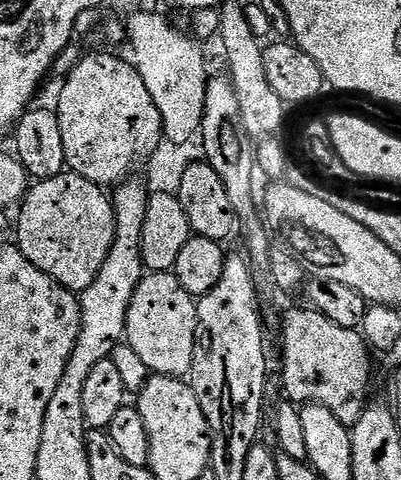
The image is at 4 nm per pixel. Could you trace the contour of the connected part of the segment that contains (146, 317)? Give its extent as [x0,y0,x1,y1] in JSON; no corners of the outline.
[126,272,196,378]

